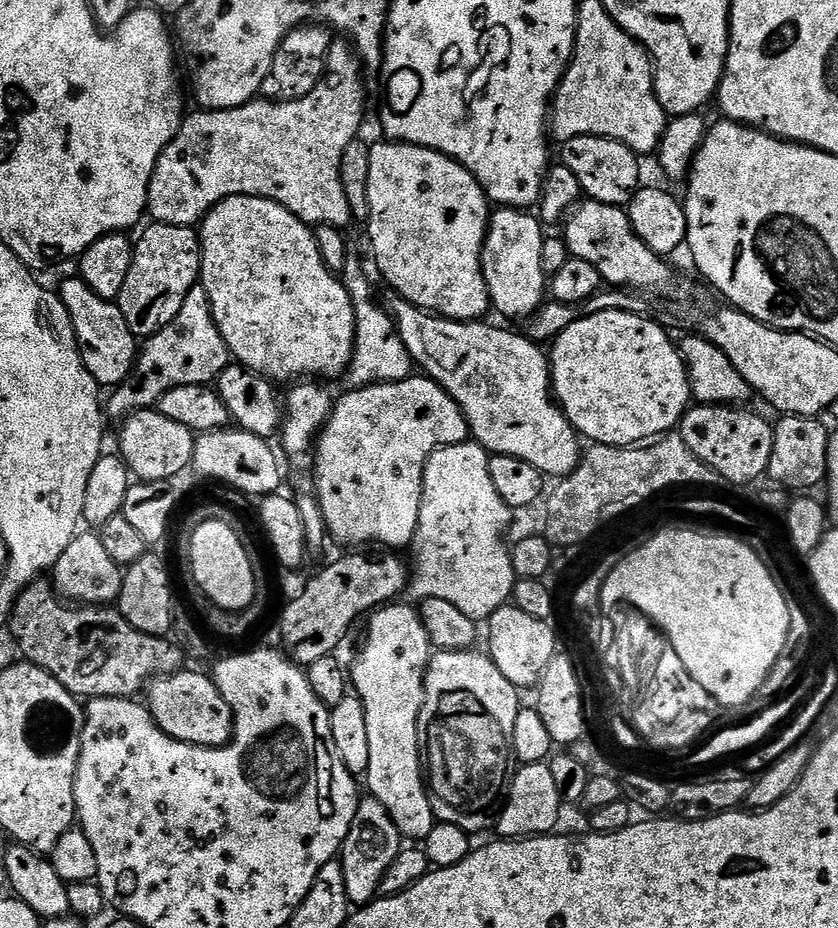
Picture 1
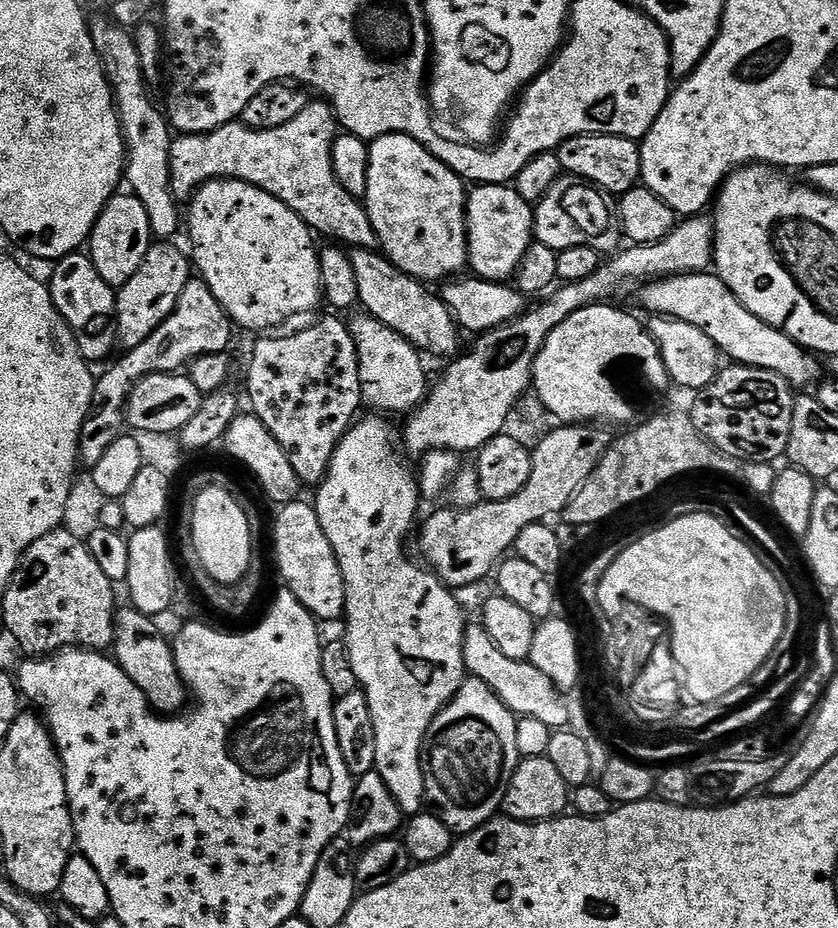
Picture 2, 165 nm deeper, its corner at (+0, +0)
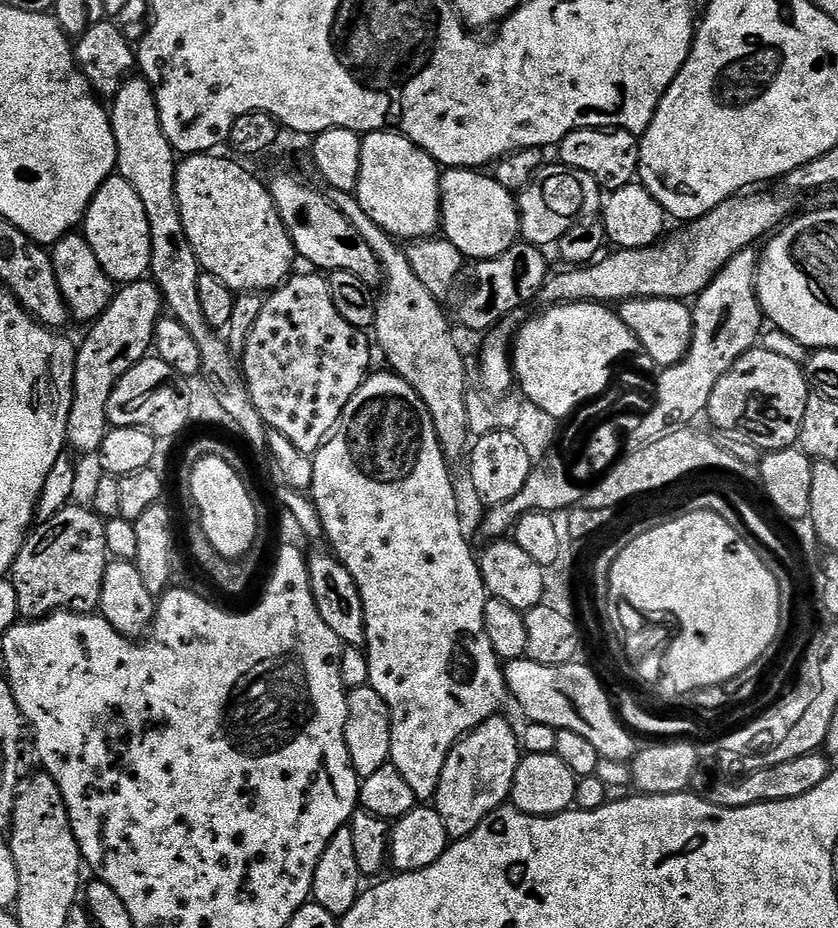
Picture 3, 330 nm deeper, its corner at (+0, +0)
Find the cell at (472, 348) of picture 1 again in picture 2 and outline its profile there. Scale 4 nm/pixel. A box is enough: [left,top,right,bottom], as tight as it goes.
[350,248,460,357]

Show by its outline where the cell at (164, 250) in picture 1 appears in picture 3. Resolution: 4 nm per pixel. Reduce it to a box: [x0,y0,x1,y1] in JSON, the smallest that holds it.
[67,279,164,453]

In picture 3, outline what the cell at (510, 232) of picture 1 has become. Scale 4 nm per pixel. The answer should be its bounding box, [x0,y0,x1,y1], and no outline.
[440,168,521,261]

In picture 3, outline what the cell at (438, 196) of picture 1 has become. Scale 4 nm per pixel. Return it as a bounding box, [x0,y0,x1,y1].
[354,132,441,242]

